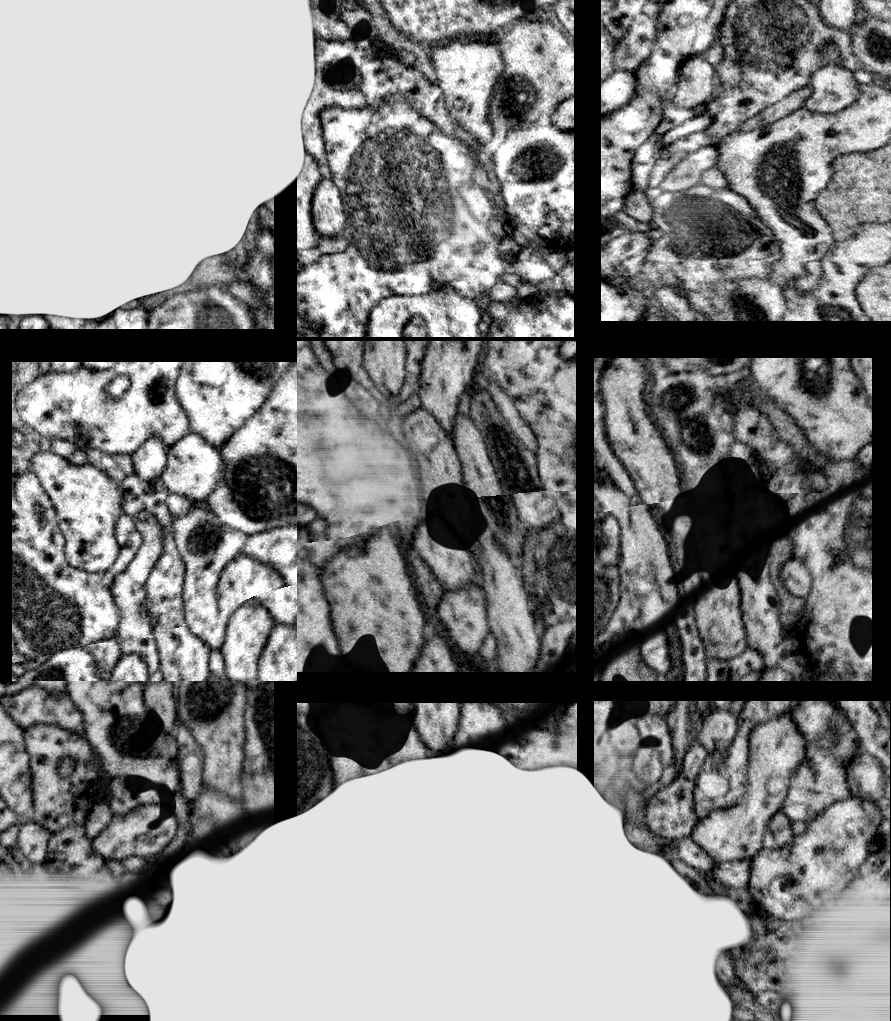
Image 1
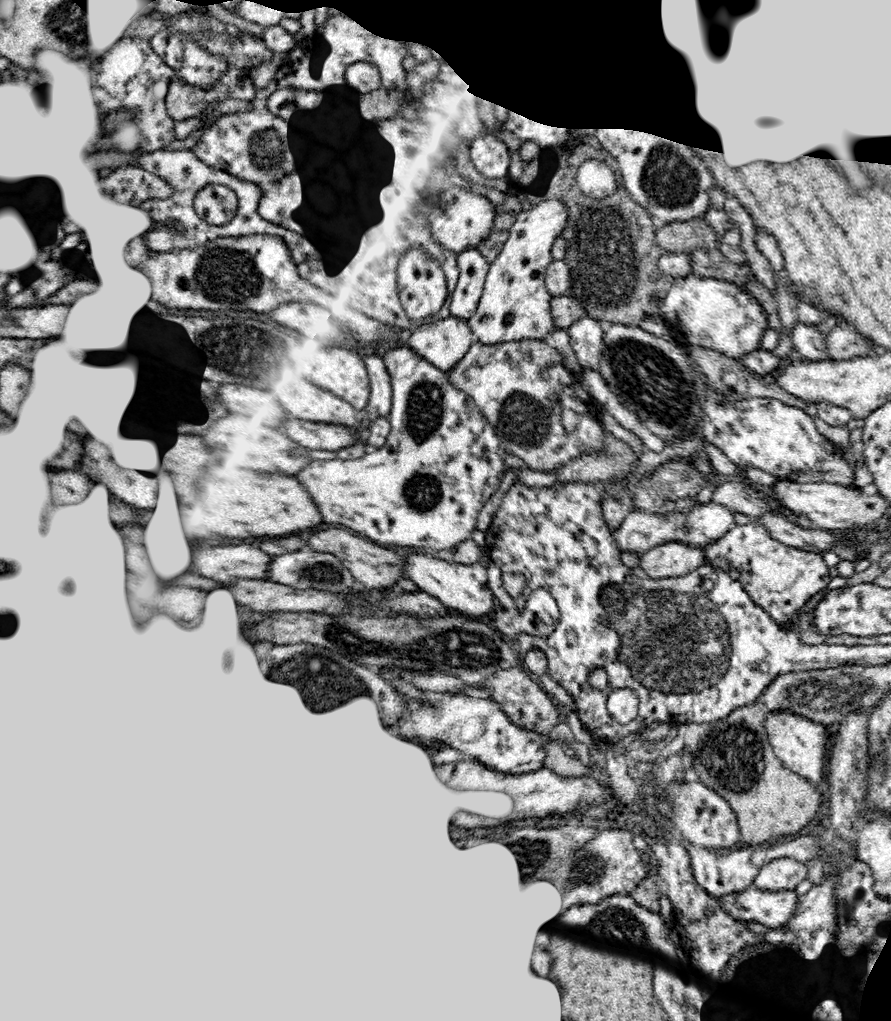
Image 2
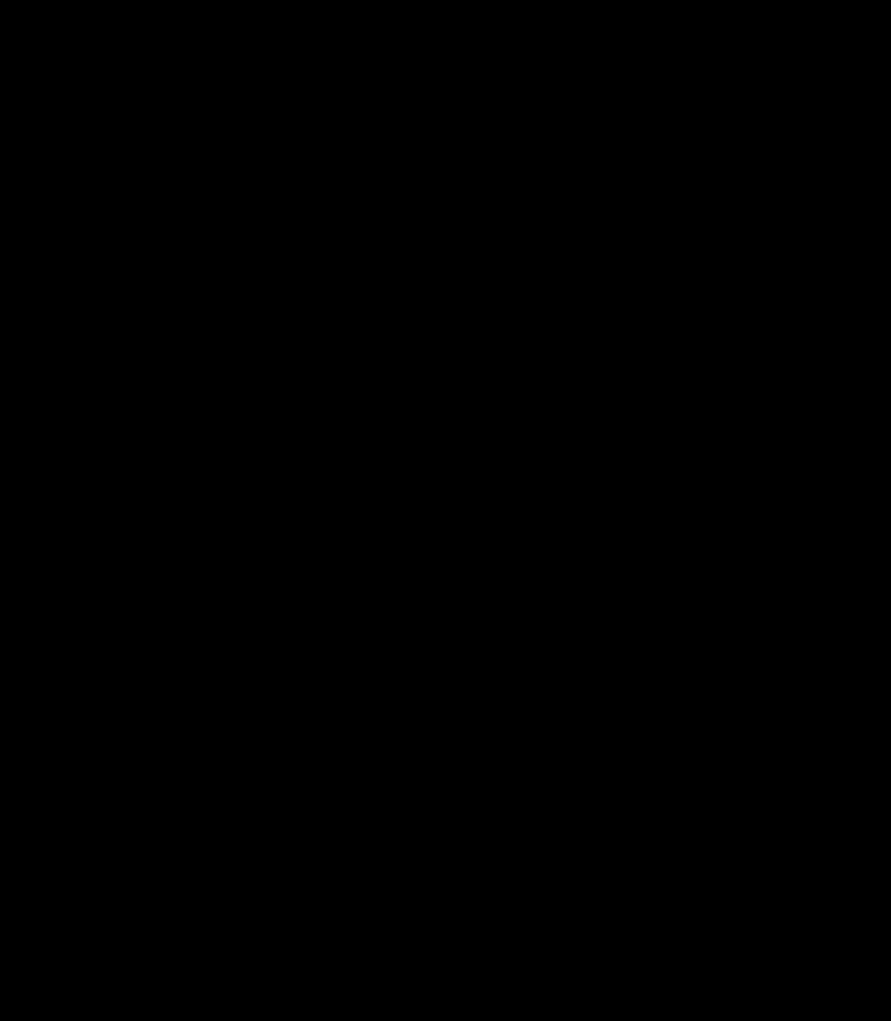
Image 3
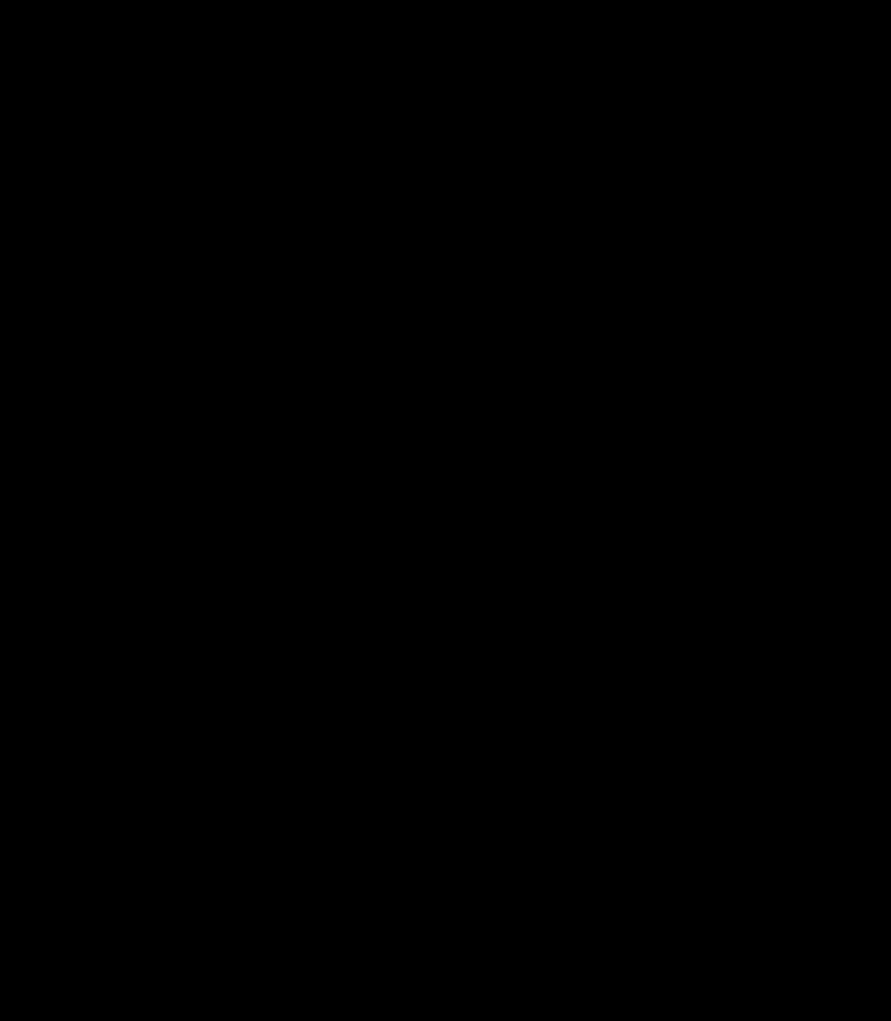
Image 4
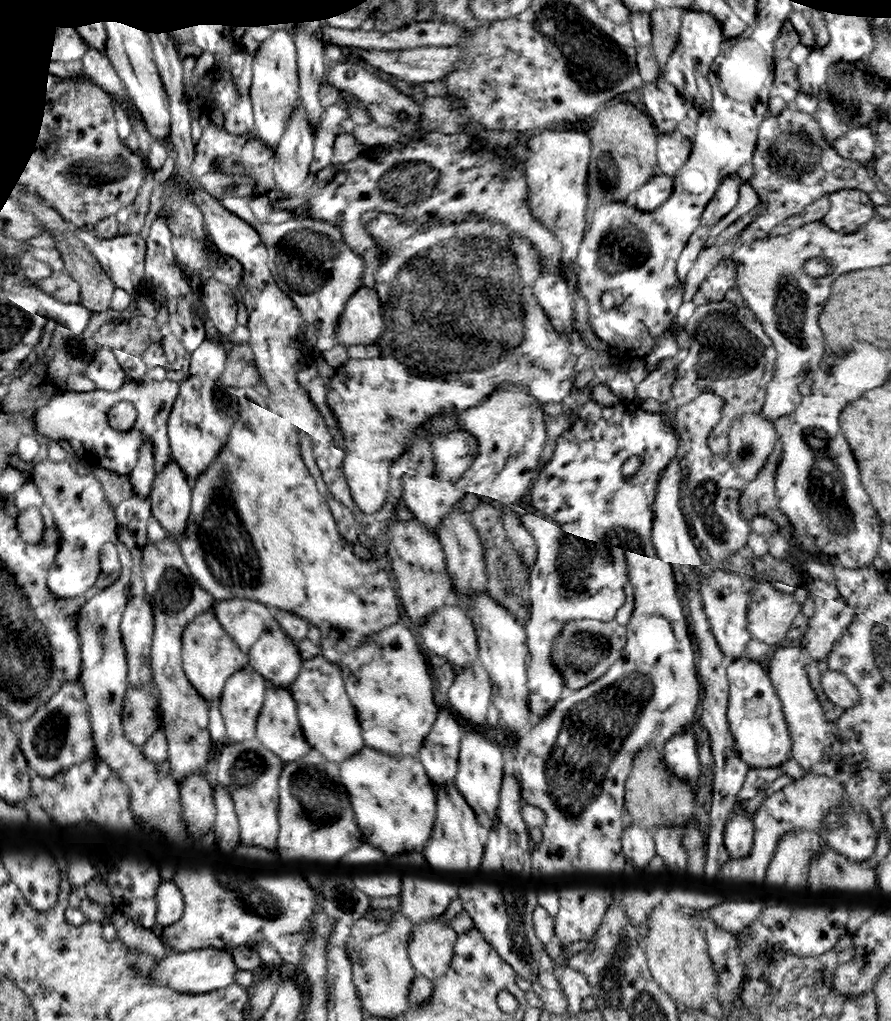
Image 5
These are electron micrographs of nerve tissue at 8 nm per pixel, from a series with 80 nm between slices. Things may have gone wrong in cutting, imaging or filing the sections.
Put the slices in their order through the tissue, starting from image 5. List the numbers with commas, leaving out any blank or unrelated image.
5, 1, 2

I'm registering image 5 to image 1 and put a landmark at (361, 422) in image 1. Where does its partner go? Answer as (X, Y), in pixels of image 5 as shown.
(340, 536)

